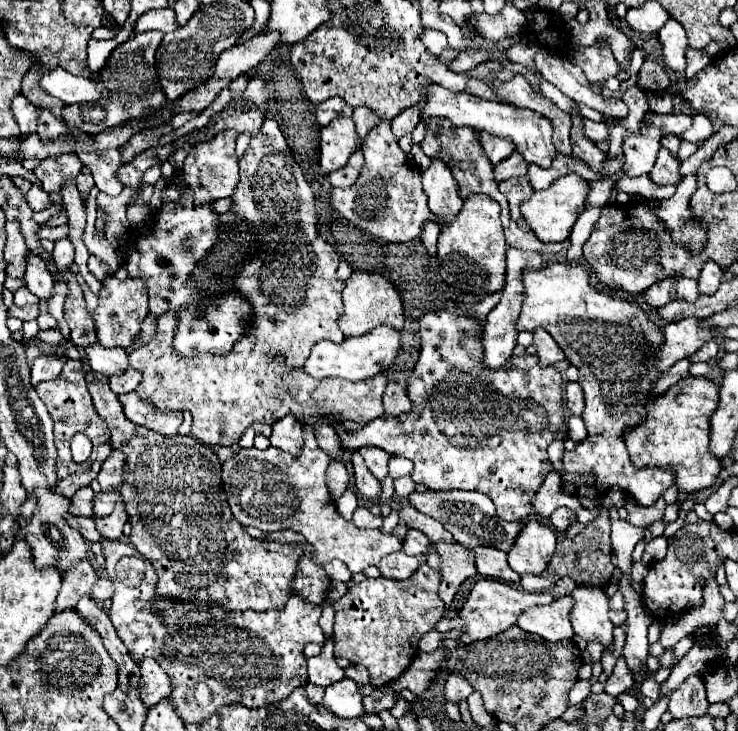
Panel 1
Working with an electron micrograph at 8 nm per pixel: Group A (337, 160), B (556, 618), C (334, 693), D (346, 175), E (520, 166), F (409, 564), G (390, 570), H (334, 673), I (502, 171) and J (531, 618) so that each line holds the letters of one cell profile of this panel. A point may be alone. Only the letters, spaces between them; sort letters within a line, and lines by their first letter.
A
B J
C
D
E I
F G
H

